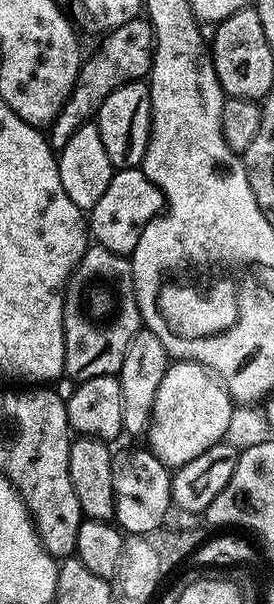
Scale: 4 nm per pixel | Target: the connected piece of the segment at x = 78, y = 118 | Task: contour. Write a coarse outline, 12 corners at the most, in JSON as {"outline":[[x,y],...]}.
{"outline":[[147,19],[111,29],[50,126],[57,149],[114,88],[151,73]]}

